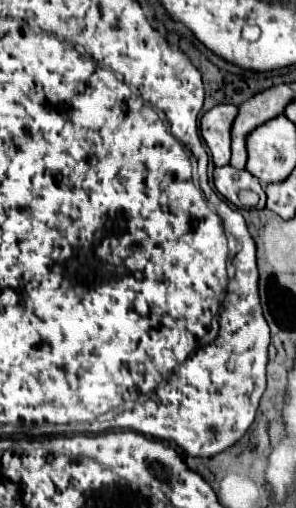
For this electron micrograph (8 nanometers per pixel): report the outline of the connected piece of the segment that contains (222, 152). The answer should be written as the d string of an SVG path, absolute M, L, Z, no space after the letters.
M217 105L201 119L201 135L213 155L217 167L229 165L231 159L231 133L233 117L237 117L235 105Z

